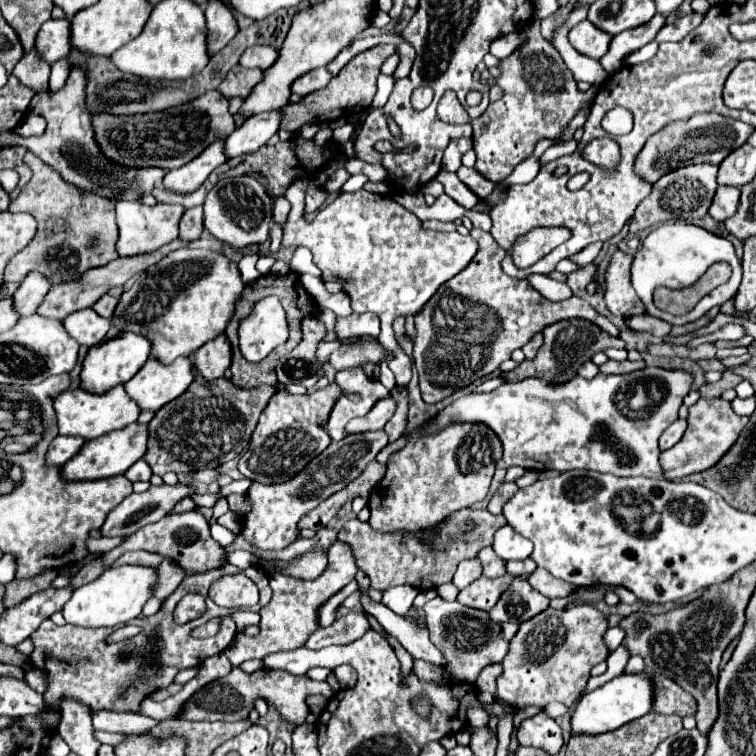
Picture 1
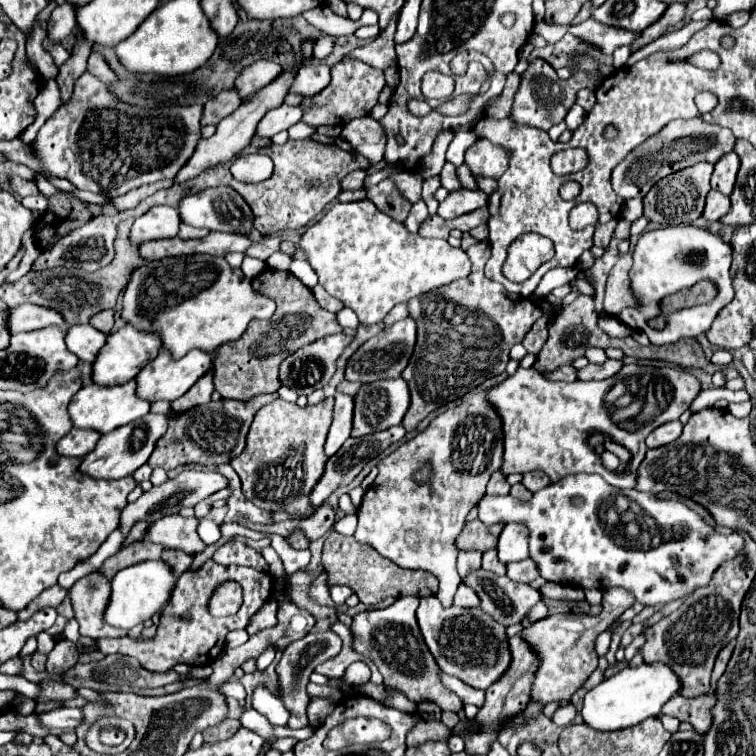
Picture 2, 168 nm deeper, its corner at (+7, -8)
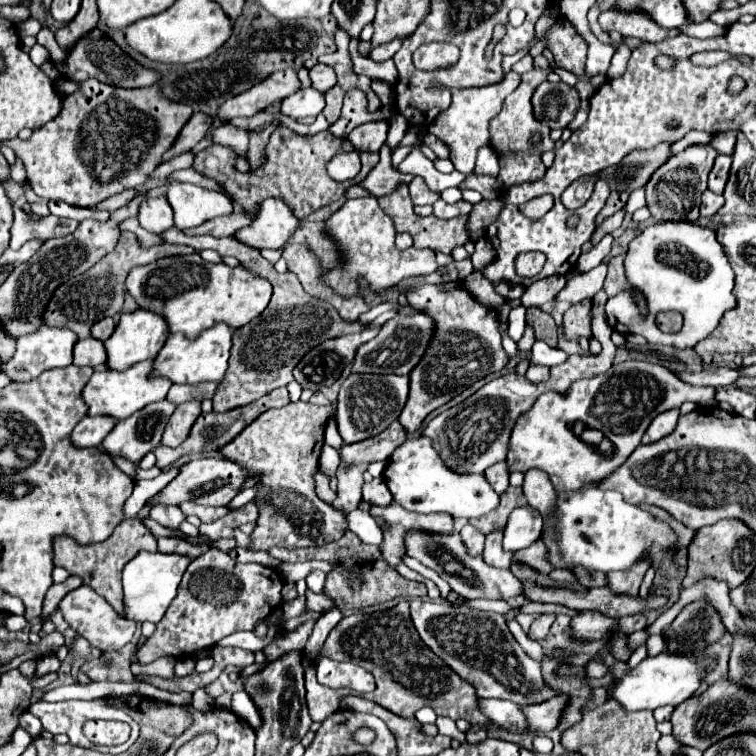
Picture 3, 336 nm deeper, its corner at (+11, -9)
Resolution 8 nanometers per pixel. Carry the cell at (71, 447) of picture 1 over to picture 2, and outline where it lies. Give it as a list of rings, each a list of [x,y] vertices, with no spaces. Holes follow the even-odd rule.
[[[70,430],[58,444],[56,450],[60,456],[82,458],[96,446],[100,434],[92,434],[92,430]]]

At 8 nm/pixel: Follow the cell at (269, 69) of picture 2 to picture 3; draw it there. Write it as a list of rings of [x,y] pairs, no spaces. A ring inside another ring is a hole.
[[[294,69],[276,71],[266,81],[258,83],[258,87],[252,87],[250,91],[240,93],[238,97],[218,107],[216,117],[222,121],[230,121],[234,117],[252,117],[264,111],[270,103],[282,101],[288,95],[296,93],[298,89],[300,89],[300,79]]]

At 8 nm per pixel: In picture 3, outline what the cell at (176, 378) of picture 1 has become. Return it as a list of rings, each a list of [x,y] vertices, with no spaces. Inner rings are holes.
[[[226,323],[202,331],[196,339],[188,339],[184,333],[170,333],[166,345],[156,357],[156,373],[168,377],[172,383],[200,383],[200,381],[222,381],[228,355],[232,347],[232,329]]]

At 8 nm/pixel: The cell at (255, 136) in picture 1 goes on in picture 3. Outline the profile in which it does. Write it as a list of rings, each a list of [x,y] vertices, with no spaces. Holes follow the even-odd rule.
[[[306,87],[306,89],[300,89],[298,93],[286,97],[282,101],[280,111],[294,119],[302,119],[302,117],[316,117],[318,113],[322,113],[324,105],[326,105],[324,93],[316,91],[314,87]]]

